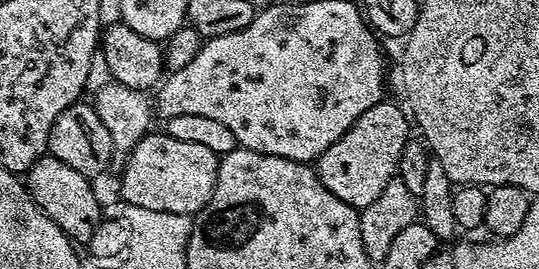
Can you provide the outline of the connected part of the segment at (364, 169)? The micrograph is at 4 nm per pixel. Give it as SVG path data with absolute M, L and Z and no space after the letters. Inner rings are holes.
M381 102L370 106L334 146L330 146L315 161L316 173L320 176L322 186L334 194L334 198L342 198L351 208L363 210L386 190L386 186L397 175L396 167L402 158L402 150L410 139L410 116L403 107Z

